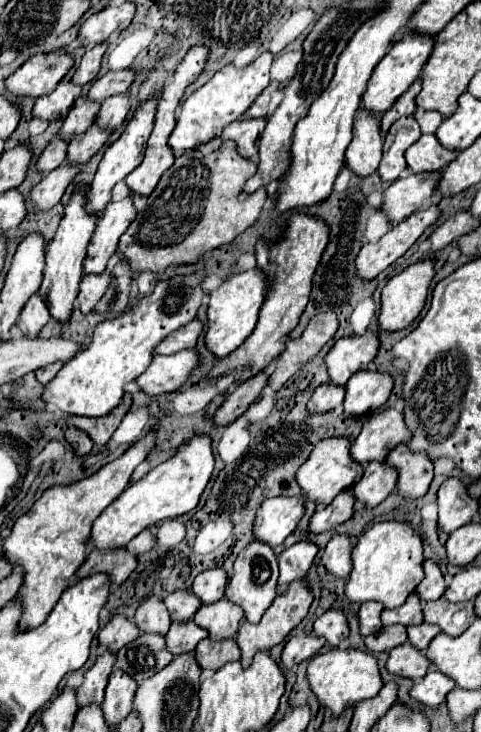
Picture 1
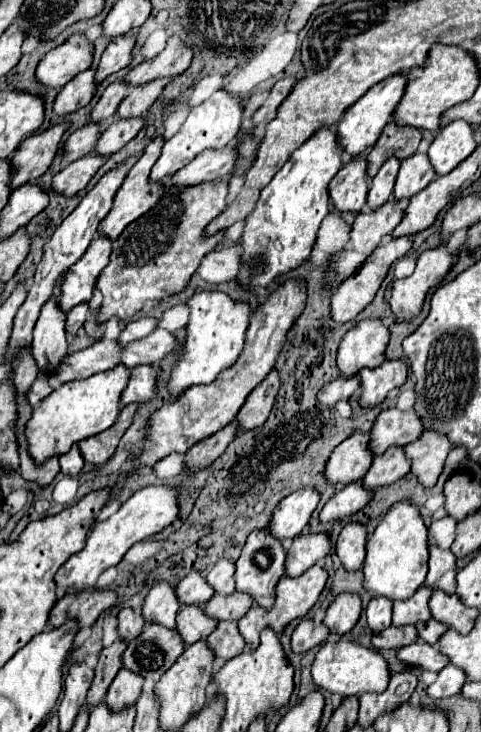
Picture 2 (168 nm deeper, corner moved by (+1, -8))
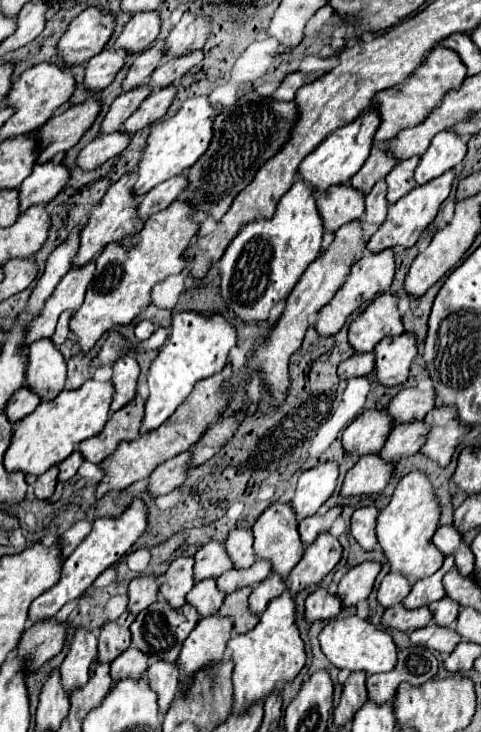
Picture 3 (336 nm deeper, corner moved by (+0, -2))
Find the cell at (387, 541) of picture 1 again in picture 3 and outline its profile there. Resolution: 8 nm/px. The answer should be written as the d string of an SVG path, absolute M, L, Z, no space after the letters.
M418 470L406 474L398 482L390 498L390 504L384 510L380 510L376 520L378 542L388 560L390 572L404 574L404 578L408 578L414 584L426 576L432 576L442 566L444 556L432 544L432 534L438 528L438 518L440 518L440 508L428 478Z

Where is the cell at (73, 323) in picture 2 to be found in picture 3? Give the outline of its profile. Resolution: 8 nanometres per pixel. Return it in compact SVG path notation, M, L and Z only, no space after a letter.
M64 312L64 314L60 316L58 326L56 326L56 332L52 334L52 342L54 342L56 346L60 346L60 344L68 338L68 334L70 334L70 318L72 318L72 312Z

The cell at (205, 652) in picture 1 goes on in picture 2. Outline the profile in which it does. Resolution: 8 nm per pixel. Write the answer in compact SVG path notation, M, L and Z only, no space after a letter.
M221 620L221 622L217 624L217 628L209 634L207 642L209 642L211 650L213 650L217 656L225 658L225 660L229 660L231 656L237 656L237 654L243 652L243 648L245 648L245 640L243 640L243 636L239 634L237 620L227 620L227 622Z

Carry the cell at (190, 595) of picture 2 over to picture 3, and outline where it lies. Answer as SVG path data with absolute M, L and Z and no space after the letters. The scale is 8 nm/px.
M208 542L194 556L194 578L200 582L204 578L218 578L232 568L232 562L226 554L224 544Z

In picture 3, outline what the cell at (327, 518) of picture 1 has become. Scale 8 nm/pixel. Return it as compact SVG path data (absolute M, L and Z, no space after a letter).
M378 454L362 456L344 476L340 496L362 496L362 494L380 494L394 470L394 464L386 464Z

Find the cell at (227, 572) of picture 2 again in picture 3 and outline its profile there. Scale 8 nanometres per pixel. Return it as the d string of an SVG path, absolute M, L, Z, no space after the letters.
M232 530L228 540L226 540L226 550L228 550L228 556L232 558L232 564L234 568L248 568L252 566L252 562L256 560L254 556L254 550L252 550L252 530Z

